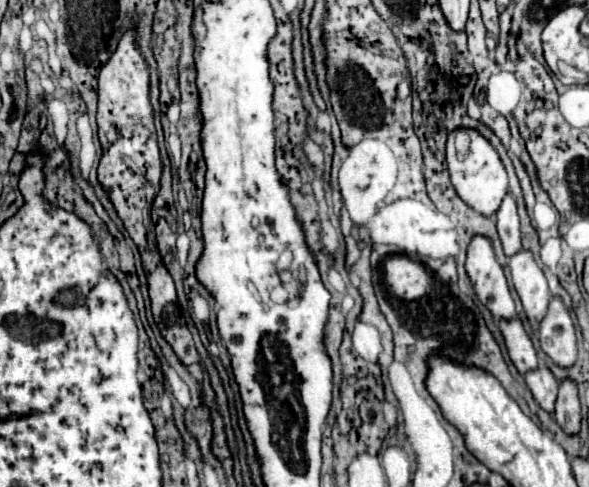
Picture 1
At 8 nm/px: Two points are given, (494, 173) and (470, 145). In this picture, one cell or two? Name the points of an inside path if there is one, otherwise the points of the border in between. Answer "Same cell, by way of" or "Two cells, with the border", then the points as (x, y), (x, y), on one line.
Same cell, by way of (493, 168)

